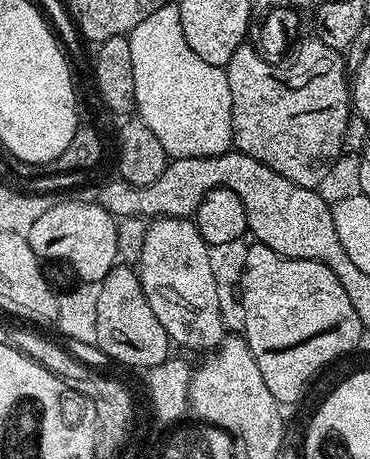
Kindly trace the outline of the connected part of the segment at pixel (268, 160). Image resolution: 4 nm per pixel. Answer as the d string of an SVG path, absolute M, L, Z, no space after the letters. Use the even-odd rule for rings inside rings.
M309 37L309 40L308 38L303 39L300 44L295 47L294 53L295 52L296 54L291 62L286 66L282 66L265 60L253 45L243 44L238 48L238 50L234 50L234 54L231 55L230 62L224 67L228 78L228 85L230 87L230 96L232 98L231 124L233 145L239 151L262 162L262 164L266 164L266 166L272 168L272 170L278 172L278 174L286 176L288 180L292 180L296 182L296 184L300 184L300 186L317 189L322 180L324 180L326 174L328 174L331 166L334 165L338 157L343 153L346 122L352 115L350 80L348 77L345 57L341 53L334 51L332 47L326 46L325 43L317 40L316 37Z

